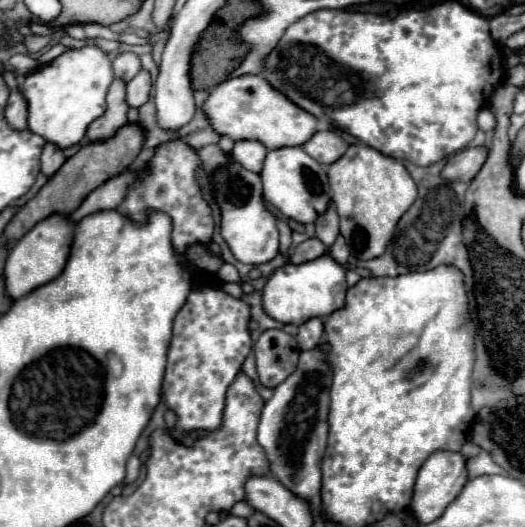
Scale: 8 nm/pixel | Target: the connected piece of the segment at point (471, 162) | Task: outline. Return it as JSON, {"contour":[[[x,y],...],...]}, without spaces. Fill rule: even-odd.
{"contour":[[[464,148],[446,162],[440,176],[448,182],[470,182],[480,172],[486,156],[486,148]]]}

